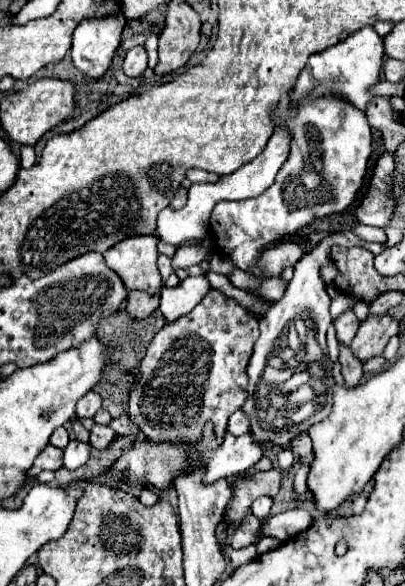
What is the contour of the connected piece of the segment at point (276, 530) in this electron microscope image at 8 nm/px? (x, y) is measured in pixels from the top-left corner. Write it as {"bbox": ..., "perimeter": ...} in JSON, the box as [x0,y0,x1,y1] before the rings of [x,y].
{"bbox":[261,508,313,540],"perimeter":[[[293,508],[281,514],[269,516],[261,524],[261,536],[277,538],[277,540],[289,540],[291,536],[297,536],[299,532],[307,530],[307,526],[313,522],[307,510],[303,508]]]}

